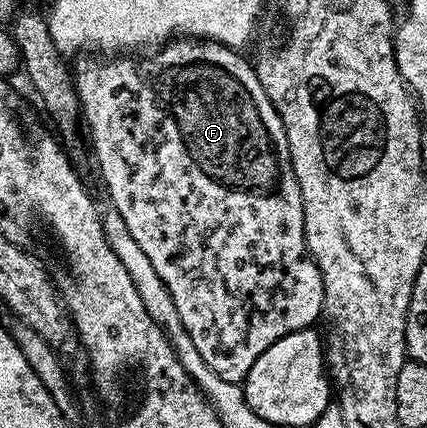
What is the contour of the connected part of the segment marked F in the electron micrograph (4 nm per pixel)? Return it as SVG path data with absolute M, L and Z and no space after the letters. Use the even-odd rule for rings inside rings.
M178 36L165 43L161 48L155 49L151 54L154 54L151 58L142 58L139 62L134 59L137 58L134 56L114 56L111 57L114 58L111 62L88 63L79 74L76 74L76 91L78 94L80 114L84 119L84 126L86 124L87 128L90 129L90 142L94 145L94 158L98 161L98 170L102 173L102 182L106 185L107 192L110 193L110 202L114 205L111 206L113 213L118 214L120 220L124 220L124 228L128 228L132 240L136 240L136 244L140 244L140 249L144 251L144 256L148 256L148 261L152 263L152 268L156 272L156 276L160 276L160 280L168 288L168 292L172 296L172 304L176 304L176 312L180 316L180 320L184 324L184 328L188 332L192 344L196 344L196 352L200 352L204 364L208 364L208 368L212 368L212 372L216 372L216 376L220 376L220 380L228 380L229 382L242 384L245 383L252 364L256 364L258 357L272 344L276 344L276 340L280 340L284 336L288 336L297 330L305 330L313 327L315 325L314 321L317 323L322 316L322 306L324 305L322 273L319 272L318 265L314 262L314 257L312 257L310 249L306 246L306 237L304 236L304 204L300 196L300 184L296 180L294 169L290 163L288 136L284 132L284 124L280 120L280 116L276 112L272 100L268 100L268 96L260 84L257 69L255 69L251 63L249 66L249 64L238 55L241 53L239 53L235 47L225 46L219 42L208 42L205 38Z

